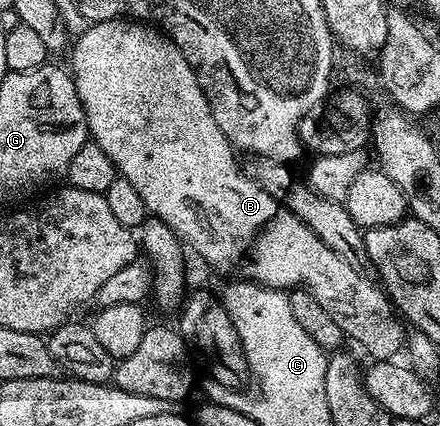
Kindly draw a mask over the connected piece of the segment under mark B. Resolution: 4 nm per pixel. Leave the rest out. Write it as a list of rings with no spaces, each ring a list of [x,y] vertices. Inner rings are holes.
[[[110,18],[104,22],[90,23],[86,28],[88,30],[76,42],[74,39],[73,45],[70,47],[71,66],[69,65],[69,73],[75,82],[77,96],[83,105],[90,141],[96,142],[104,150],[105,156],[109,156],[109,160],[113,160],[116,171],[121,177],[129,180],[129,184],[133,184],[133,188],[137,188],[141,200],[145,200],[148,215],[159,218],[165,224],[169,224],[169,228],[173,228],[173,237],[176,238],[177,244],[183,249],[183,253],[187,255],[188,259],[196,267],[199,265],[205,273],[219,276],[219,279],[224,281],[256,284],[259,288],[273,288],[284,292],[308,290],[321,304],[321,308],[325,308],[325,312],[329,312],[329,316],[333,316],[333,321],[336,322],[337,328],[341,328],[343,335],[350,341],[352,338],[365,353],[372,354],[370,356],[372,359],[394,359],[398,355],[395,353],[398,350],[400,353],[404,349],[405,329],[403,330],[404,323],[387,297],[386,291],[373,288],[370,284],[362,282],[353,272],[353,268],[349,268],[349,264],[345,264],[345,260],[341,260],[341,256],[337,256],[332,250],[325,248],[325,244],[321,244],[321,240],[317,240],[317,236],[313,236],[313,232],[309,232],[309,228],[305,228],[305,220],[301,220],[301,216],[297,216],[297,212],[293,212],[293,208],[289,208],[289,204],[285,204],[285,200],[281,200],[281,196],[277,196],[273,192],[273,188],[266,179],[259,180],[239,164],[240,157],[231,147],[230,140],[221,132],[221,128],[211,111],[211,106],[203,96],[199,81],[195,79],[195,74],[191,71],[191,64],[187,61],[186,54],[162,30],[138,20]]]

